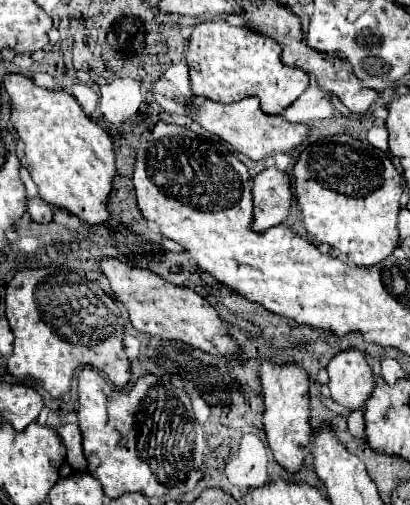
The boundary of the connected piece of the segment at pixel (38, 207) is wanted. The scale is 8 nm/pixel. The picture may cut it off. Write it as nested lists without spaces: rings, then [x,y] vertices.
[[[28,197],[28,213],[34,221],[38,223],[48,223],[52,221],[52,209],[48,203],[44,203],[44,199],[40,197]]]

